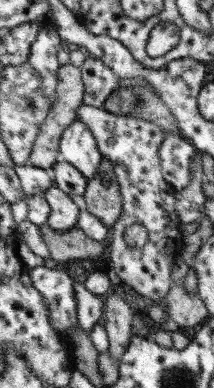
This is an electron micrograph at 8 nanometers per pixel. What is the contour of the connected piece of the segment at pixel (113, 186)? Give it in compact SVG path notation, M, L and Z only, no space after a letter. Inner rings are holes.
M104 157L98 174L89 180L82 201L89 214L97 216L103 224L112 228L123 213L123 199L114 162Z

